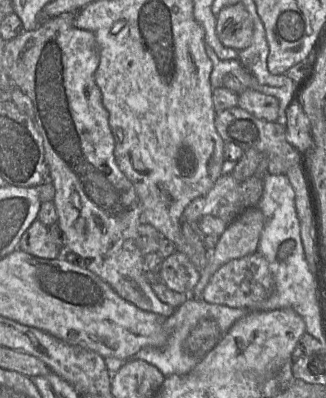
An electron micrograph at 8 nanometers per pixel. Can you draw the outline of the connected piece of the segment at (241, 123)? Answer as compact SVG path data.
M236 106L216 113L214 124L224 142L234 143L243 150L253 148L265 153L268 157L268 173L272 175L286 174L293 165L301 167L301 152L287 140L286 128L281 121L258 119Z

